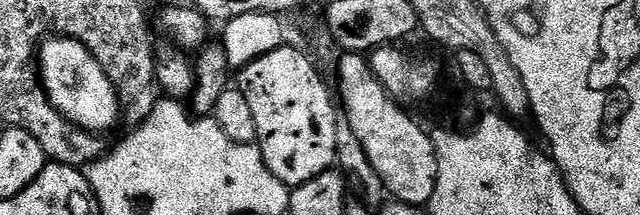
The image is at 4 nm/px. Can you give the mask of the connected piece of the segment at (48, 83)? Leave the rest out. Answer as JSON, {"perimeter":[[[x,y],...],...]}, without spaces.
{"perimeter":[[[65,37],[47,38],[40,47],[40,78],[55,109],[78,127],[103,133],[120,119],[118,91],[114,82],[80,41]]]}

